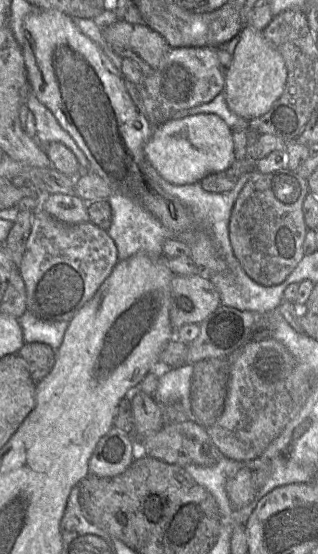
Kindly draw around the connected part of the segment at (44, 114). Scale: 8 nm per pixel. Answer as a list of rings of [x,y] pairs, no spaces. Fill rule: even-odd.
[[[30,91],[25,98],[24,104],[32,112],[35,118],[36,136],[34,140],[40,140],[43,147],[53,142],[58,142],[65,145],[75,157],[78,157],[79,164],[84,170],[89,168],[89,162],[78,147],[73,138],[62,129],[52,112],[45,107]]]

